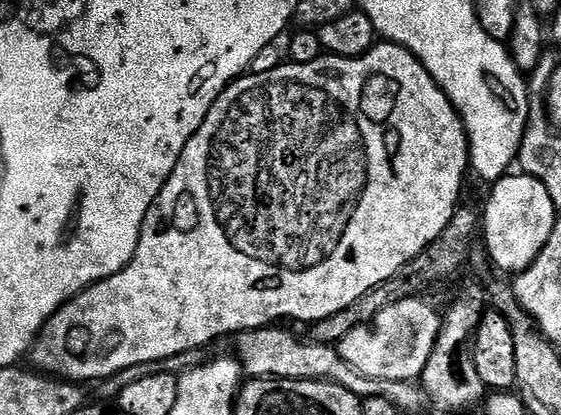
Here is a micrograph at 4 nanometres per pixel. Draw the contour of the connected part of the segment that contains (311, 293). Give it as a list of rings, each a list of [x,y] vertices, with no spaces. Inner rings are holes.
[[[377,43],[361,57],[323,55],[311,63],[286,63],[275,71],[242,75],[221,92],[199,131],[195,131],[187,147],[183,147],[175,171],[167,179],[151,211],[147,211],[147,219],[143,219],[139,247],[131,263],[115,275],[93,282],[51,315],[33,341],[32,368],[74,383],[100,382],[136,365],[152,365],[155,361],[178,357],[180,353],[204,350],[204,345],[228,333],[236,335],[247,329],[263,329],[285,321],[312,323],[327,319],[343,311],[343,307],[351,307],[355,299],[367,295],[367,291],[379,287],[379,283],[391,279],[399,267],[415,259],[415,255],[423,252],[444,231],[462,204],[461,188],[465,185],[465,172],[468,174],[470,169],[469,136],[457,108],[416,55],[401,45]]]

